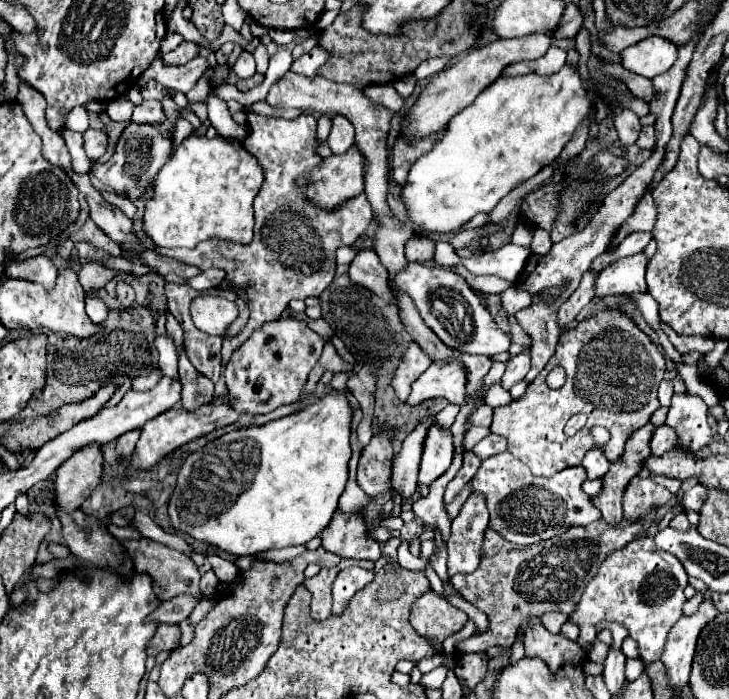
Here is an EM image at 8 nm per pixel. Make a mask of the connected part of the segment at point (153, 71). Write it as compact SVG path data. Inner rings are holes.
M195 57L193 61L189 61L181 67L167 67L167 65L163 65L161 59L155 59L155 63L138 79L136 88L141 92L149 79L157 79L159 83L163 83L175 91L187 93L189 89L195 87L195 83L201 79L201 75L207 71L207 67L209 67L209 63L201 57Z

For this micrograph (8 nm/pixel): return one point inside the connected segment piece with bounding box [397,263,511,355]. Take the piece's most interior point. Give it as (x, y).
(447, 304)

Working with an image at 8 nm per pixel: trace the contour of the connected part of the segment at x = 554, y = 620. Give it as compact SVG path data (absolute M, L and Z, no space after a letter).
M545 613L545 615L541 617L543 627L549 629L551 633L559 633L559 631L561 631L561 625L563 625L565 621L569 621L569 617L567 617L567 615L561 615L561 613Z

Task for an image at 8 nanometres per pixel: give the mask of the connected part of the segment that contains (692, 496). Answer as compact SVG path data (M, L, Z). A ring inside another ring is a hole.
M695 485L693 489L689 489L689 491L685 491L685 495L683 495L683 507L689 511L689 509L693 509L693 511L699 511L701 507L703 507L703 503L705 503L705 497L707 497L707 487L705 485Z

